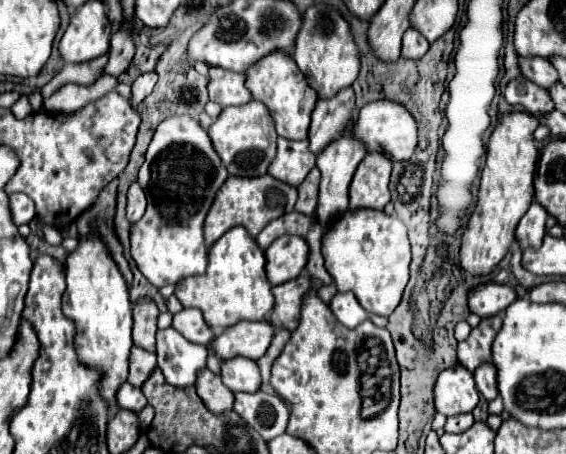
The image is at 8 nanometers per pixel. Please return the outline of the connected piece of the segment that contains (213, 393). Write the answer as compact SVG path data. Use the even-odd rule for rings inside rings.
M203 368L197 372L195 390L213 414L221 414L221 412L233 408L233 392L229 388L225 388L221 382L221 376L213 374L209 368Z

